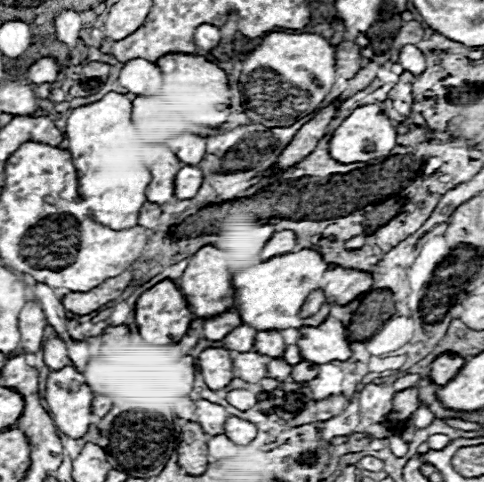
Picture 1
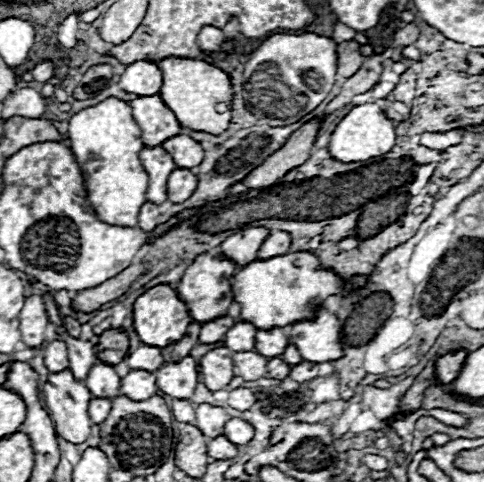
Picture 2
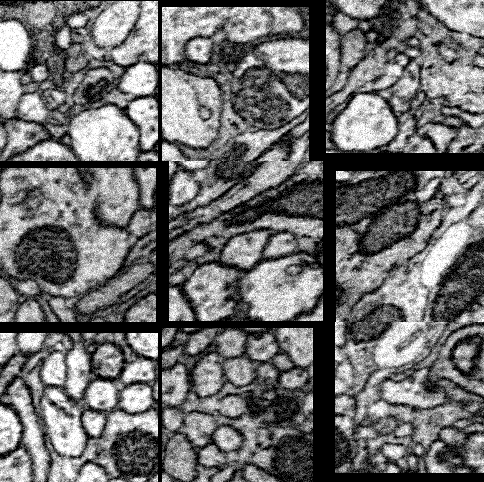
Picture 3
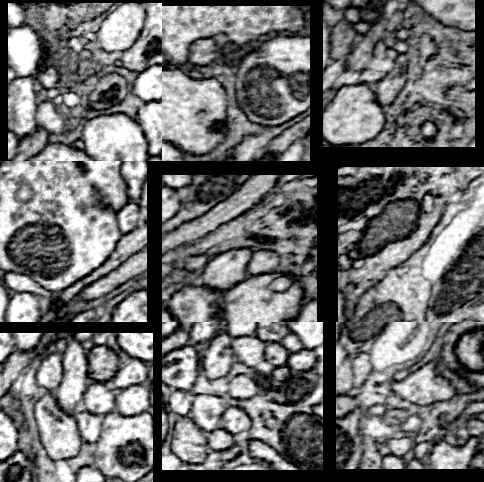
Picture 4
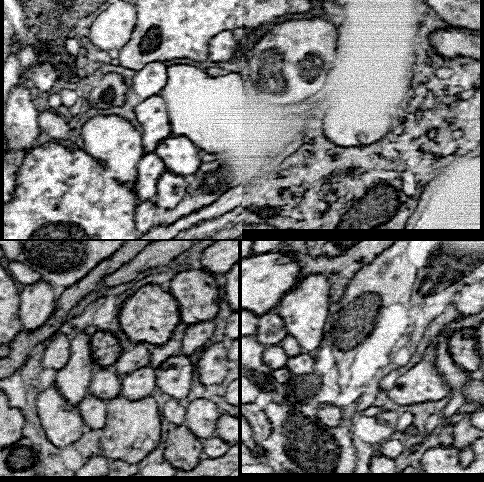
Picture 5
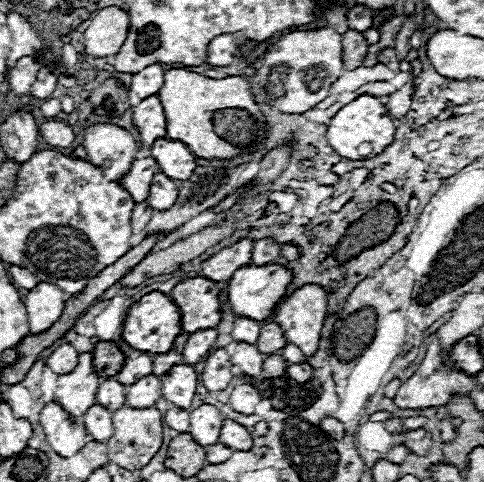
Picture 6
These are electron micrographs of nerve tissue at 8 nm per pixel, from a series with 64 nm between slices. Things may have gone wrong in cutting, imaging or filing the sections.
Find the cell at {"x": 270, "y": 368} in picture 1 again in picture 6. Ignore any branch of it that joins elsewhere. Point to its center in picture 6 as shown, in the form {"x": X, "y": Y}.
{"x": 275, "y": 367}

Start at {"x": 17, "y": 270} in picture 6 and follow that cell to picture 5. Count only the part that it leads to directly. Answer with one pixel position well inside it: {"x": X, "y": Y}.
{"x": 18, "y": 271}

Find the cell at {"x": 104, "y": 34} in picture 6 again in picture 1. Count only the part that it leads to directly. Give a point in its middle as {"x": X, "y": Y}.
{"x": 124, "y": 18}

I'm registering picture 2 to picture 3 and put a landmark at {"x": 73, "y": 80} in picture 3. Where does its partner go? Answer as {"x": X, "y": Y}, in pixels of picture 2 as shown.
{"x": 76, "y": 79}

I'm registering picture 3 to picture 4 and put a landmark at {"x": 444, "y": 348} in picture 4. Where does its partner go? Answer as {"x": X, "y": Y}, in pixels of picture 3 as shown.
{"x": 443, "y": 351}

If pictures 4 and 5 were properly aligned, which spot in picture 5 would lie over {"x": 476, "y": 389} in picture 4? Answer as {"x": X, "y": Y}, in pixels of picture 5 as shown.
{"x": 463, "y": 393}

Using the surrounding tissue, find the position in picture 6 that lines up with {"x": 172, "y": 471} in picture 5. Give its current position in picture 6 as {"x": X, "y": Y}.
{"x": 176, "y": 478}

